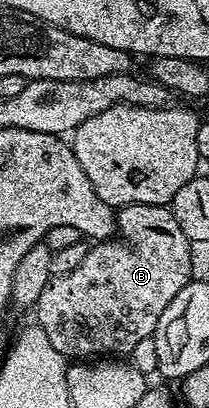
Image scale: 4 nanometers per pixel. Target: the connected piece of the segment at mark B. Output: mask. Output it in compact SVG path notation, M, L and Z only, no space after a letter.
M130 204L129 206L121 206L116 210L116 229L118 238L124 242L116 242L117 240L100 240L95 244L89 245L86 256L82 259L82 264L78 264L78 268L74 268L65 274L58 274L49 278L46 288L42 288L42 296L38 296L38 300L34 304L36 310L35 325L42 328L42 332L46 332L46 337L50 339L50 344L54 344L54 348L58 348L58 352L63 354L68 360L92 360L97 356L128 356L141 340L153 337L158 328L158 320L162 320L162 312L166 312L170 300L174 300L174 296L178 296L178 292L182 292L182 288L186 288L188 282L193 281L192 274L192 250L193 243L189 242L186 232L182 232L178 220L174 220L171 209L168 206L155 206L154 204Z

